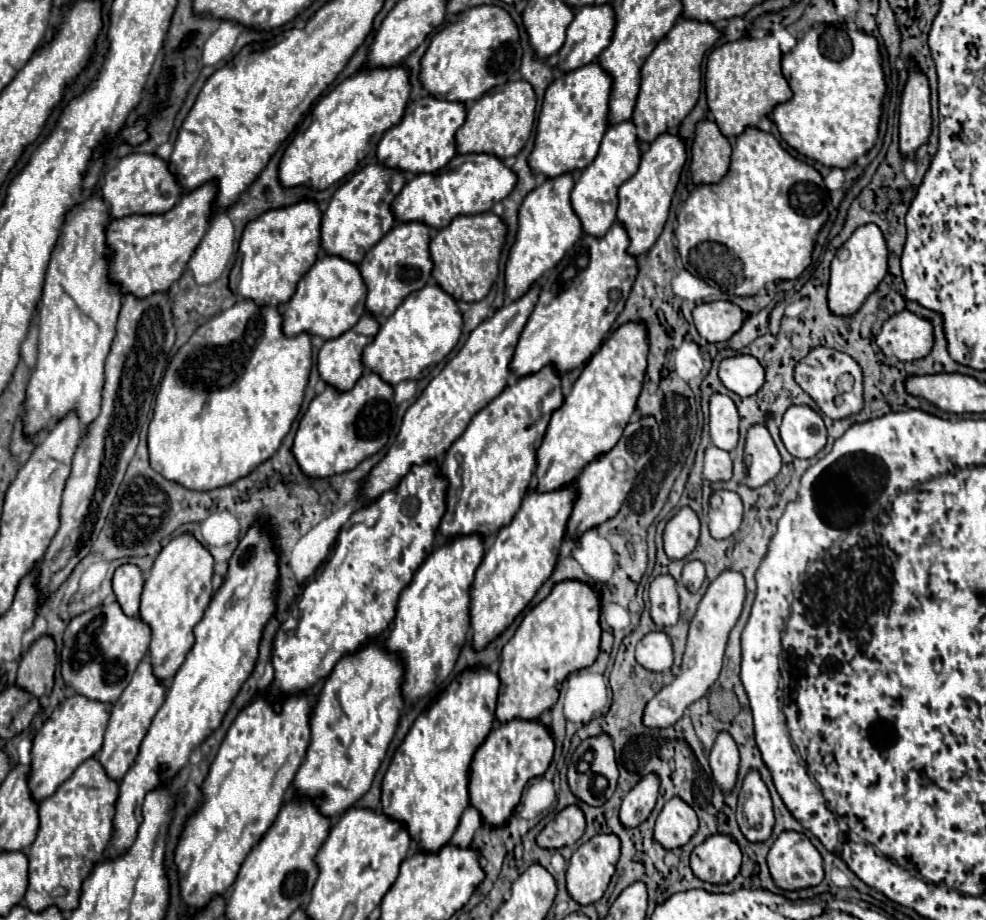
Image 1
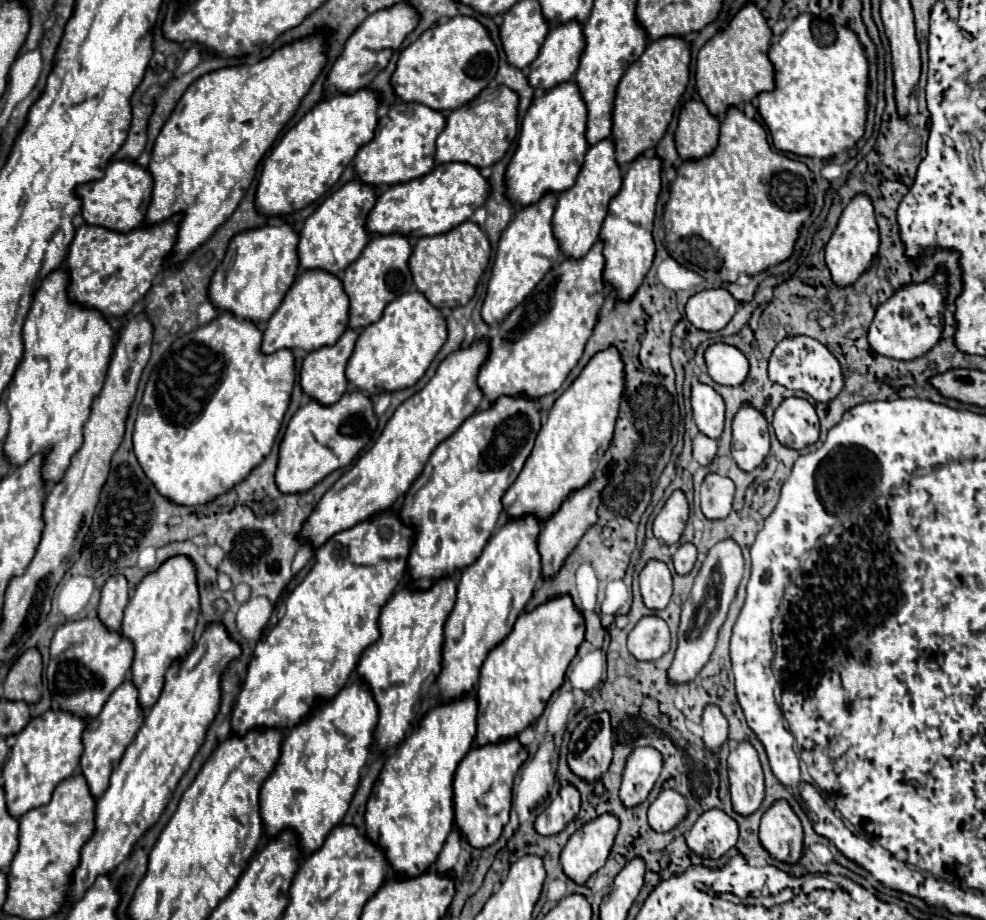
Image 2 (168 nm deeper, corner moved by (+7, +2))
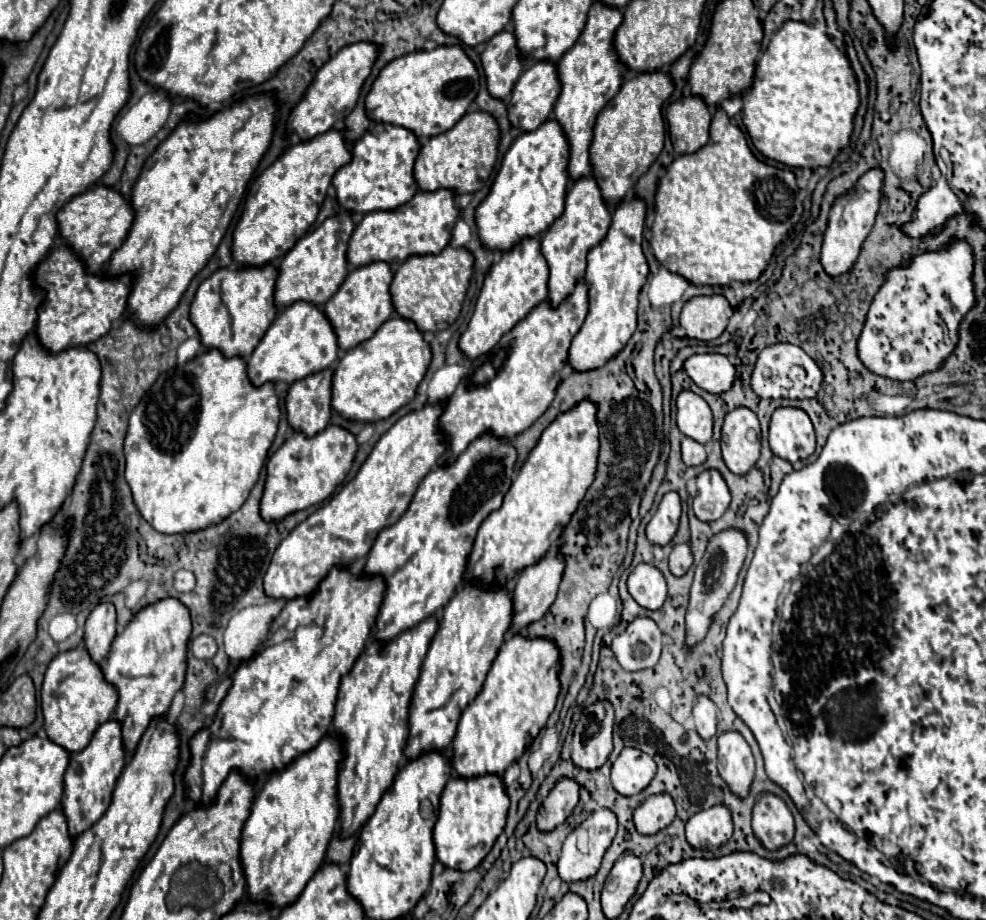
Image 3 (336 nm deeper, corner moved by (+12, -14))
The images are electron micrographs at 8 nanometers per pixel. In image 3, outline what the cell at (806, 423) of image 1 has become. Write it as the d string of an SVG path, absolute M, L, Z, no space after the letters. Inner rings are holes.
M776 408L770 420L770 448L776 456L798 462L814 452L814 430L808 414L800 408Z

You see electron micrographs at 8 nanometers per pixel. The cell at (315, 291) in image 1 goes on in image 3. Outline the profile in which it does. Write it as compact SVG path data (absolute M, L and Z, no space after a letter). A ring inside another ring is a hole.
M296 302L278 312L268 332L262 336L252 356L246 360L248 380L252 386L262 386L266 382L296 382L310 374L322 372L334 366L338 358L336 334L324 316L324 312L308 302Z

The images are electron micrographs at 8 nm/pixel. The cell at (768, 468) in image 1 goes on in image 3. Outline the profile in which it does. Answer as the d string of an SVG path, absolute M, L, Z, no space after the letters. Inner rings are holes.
M740 406L726 414L722 426L722 456L734 474L746 474L760 458L760 424L752 410Z

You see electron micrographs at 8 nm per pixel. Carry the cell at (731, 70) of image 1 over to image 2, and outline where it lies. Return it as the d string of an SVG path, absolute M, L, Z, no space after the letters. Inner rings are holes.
M747 4L725 30L717 32L697 56L697 92L709 112L717 118L725 116L731 106L741 106L751 102L761 92L771 92L775 88L775 70L771 60L767 58L769 52L771 30L761 16L761 12Z

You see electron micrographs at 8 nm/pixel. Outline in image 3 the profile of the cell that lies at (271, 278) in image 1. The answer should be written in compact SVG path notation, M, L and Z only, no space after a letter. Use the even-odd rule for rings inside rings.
M264 266L260 270L256 270L256 268L242 268L242 270L222 268L222 270L216 270L210 278L206 278L200 284L200 288L192 300L192 308L190 308L190 320L196 326L204 348L206 350L216 348L228 358L240 356L240 358L248 360L248 356L252 354L252 348L256 348L256 344L260 342L260 338L264 336L264 332L272 324L272 320L276 318L276 306L274 306L276 278L278 278L278 270L272 266Z

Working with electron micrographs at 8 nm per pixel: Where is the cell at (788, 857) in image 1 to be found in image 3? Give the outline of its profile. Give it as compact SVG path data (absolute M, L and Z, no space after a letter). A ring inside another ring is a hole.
M762 792L752 808L752 830L768 850L788 844L794 838L794 818L786 802L772 792Z

